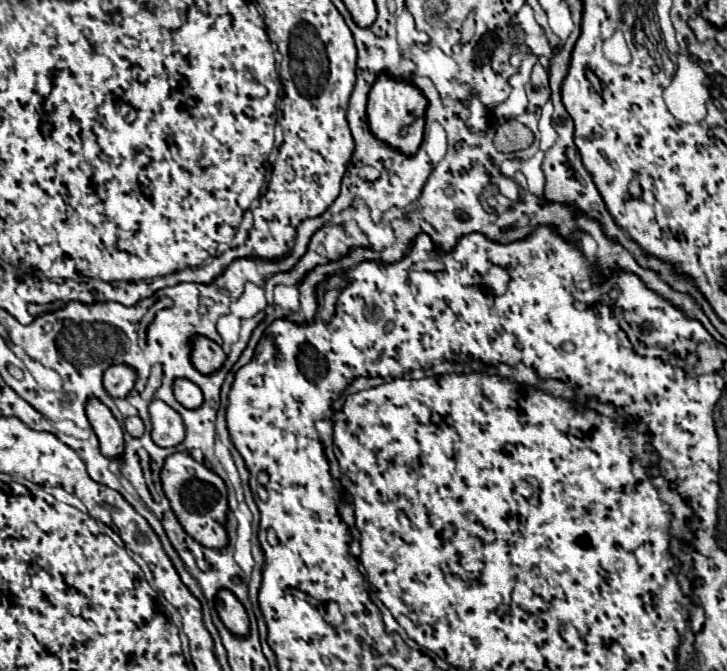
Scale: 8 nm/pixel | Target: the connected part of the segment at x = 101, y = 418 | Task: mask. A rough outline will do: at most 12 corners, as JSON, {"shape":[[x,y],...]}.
{"shape":[[99,399],[85,405],[105,457],[123,453],[123,427]]}

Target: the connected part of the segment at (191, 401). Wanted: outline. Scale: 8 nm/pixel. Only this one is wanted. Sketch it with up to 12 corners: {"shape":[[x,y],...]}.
{"shape":[[175,379],[175,399],[187,409],[203,403],[201,389],[189,379]]}

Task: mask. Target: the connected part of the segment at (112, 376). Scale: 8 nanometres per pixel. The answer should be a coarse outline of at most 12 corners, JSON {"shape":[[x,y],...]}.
{"shape":[[121,363],[105,371],[103,385],[111,397],[133,389],[137,371]]}

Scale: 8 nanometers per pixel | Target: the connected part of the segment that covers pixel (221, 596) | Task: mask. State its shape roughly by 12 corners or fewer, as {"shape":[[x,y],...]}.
{"shape":[[219,591],[215,607],[233,635],[249,633],[245,607],[231,591]]}

